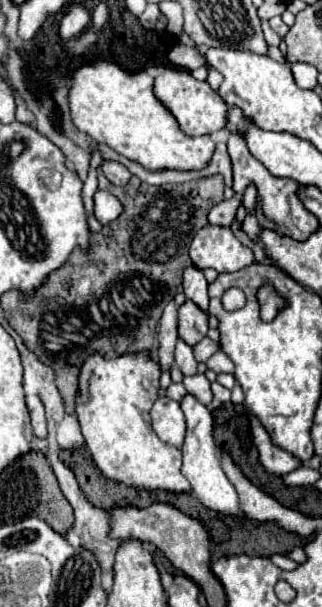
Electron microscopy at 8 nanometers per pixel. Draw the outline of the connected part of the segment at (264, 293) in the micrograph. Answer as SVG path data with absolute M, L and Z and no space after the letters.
M269 285L261 287L259 293L257 293L257 297L259 297L259 303L261 303L261 319L263 321L275 319L277 311L283 307L283 299L275 293L275 289L269 287Z

